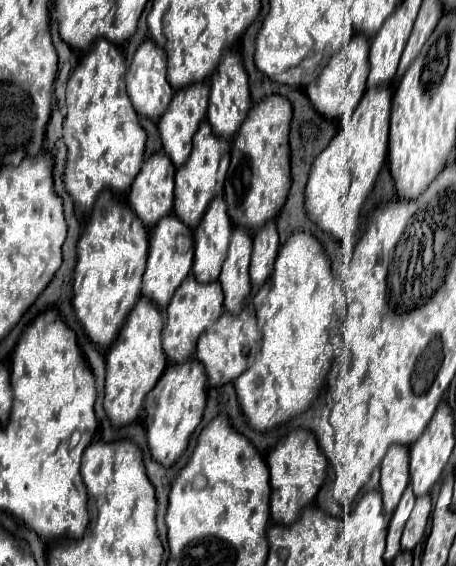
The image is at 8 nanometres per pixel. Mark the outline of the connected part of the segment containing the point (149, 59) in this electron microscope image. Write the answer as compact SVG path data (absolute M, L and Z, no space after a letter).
M146 38L138 46L138 50L134 52L134 58L132 58L128 72L126 72L126 88L128 88L128 96L130 96L136 112L152 118L154 122L164 112L164 108L168 106L174 90L172 90L172 86L168 84L168 78L166 78L166 54L164 54L164 50L160 50L152 42L152 38Z

